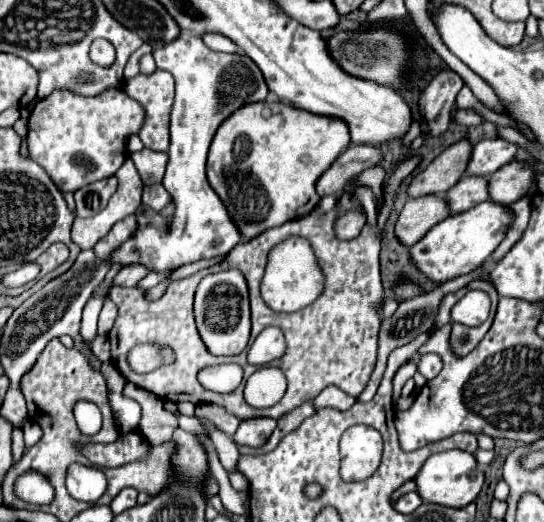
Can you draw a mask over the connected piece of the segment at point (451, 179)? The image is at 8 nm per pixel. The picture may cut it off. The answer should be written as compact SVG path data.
M461 140L441 152L425 170L421 170L409 184L409 198L419 198L427 194L445 194L461 176L467 166L471 144Z

